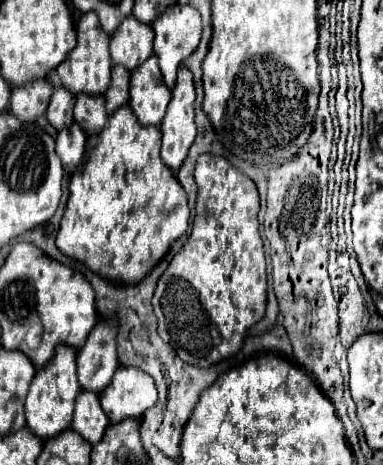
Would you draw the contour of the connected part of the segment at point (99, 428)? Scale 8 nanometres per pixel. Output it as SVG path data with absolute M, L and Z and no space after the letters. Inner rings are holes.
M80 391L74 405L72 429L76 429L90 445L96 445L108 427L108 417L100 409L100 401L96 393Z

